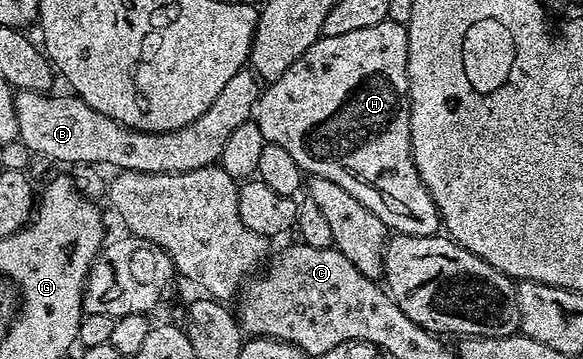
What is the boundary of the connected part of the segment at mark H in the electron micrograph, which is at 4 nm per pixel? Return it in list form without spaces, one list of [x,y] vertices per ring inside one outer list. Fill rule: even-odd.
[[[391,20],[379,22],[379,26],[366,26],[364,30],[351,30],[351,34],[322,36],[302,56],[295,58],[295,62],[291,62],[291,66],[287,66],[287,70],[283,70],[283,74],[278,80],[272,81],[262,91],[261,97],[257,99],[255,119],[267,144],[283,146],[283,150],[287,150],[287,154],[291,154],[291,158],[295,158],[302,173],[327,178],[327,182],[335,182],[335,186],[343,186],[343,190],[347,190],[347,194],[359,198],[359,202],[363,202],[363,206],[367,206],[367,210],[374,212],[384,222],[386,229],[402,236],[435,236],[443,228],[441,215],[423,178],[419,178],[419,170],[413,161],[411,118],[409,117],[409,79],[407,78],[408,41],[408,27],[396,24]]]

